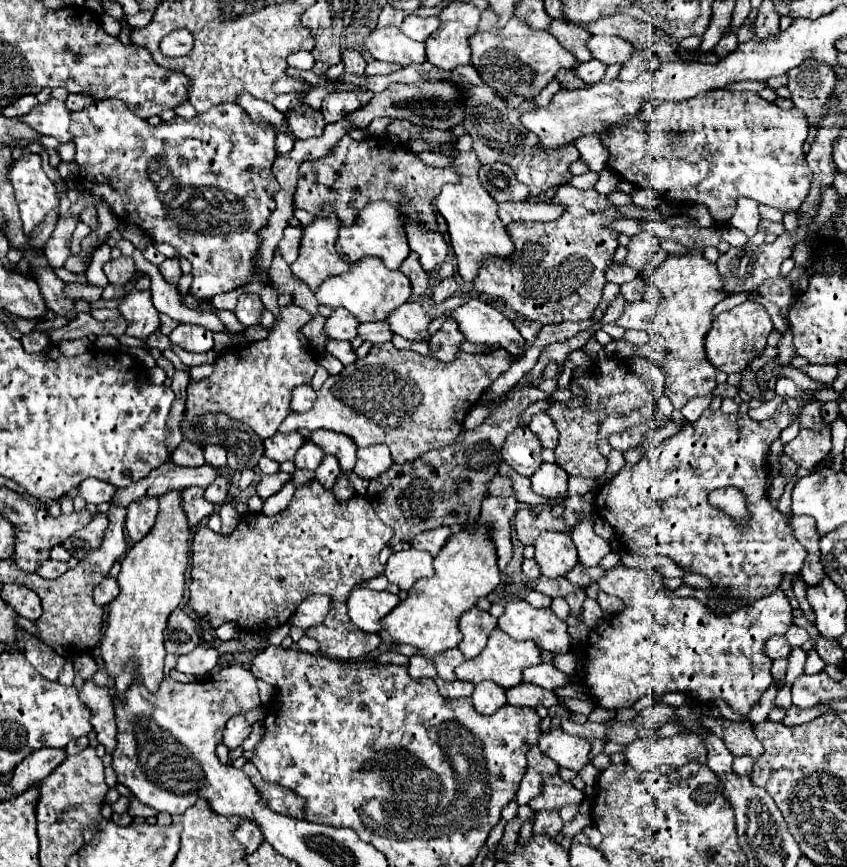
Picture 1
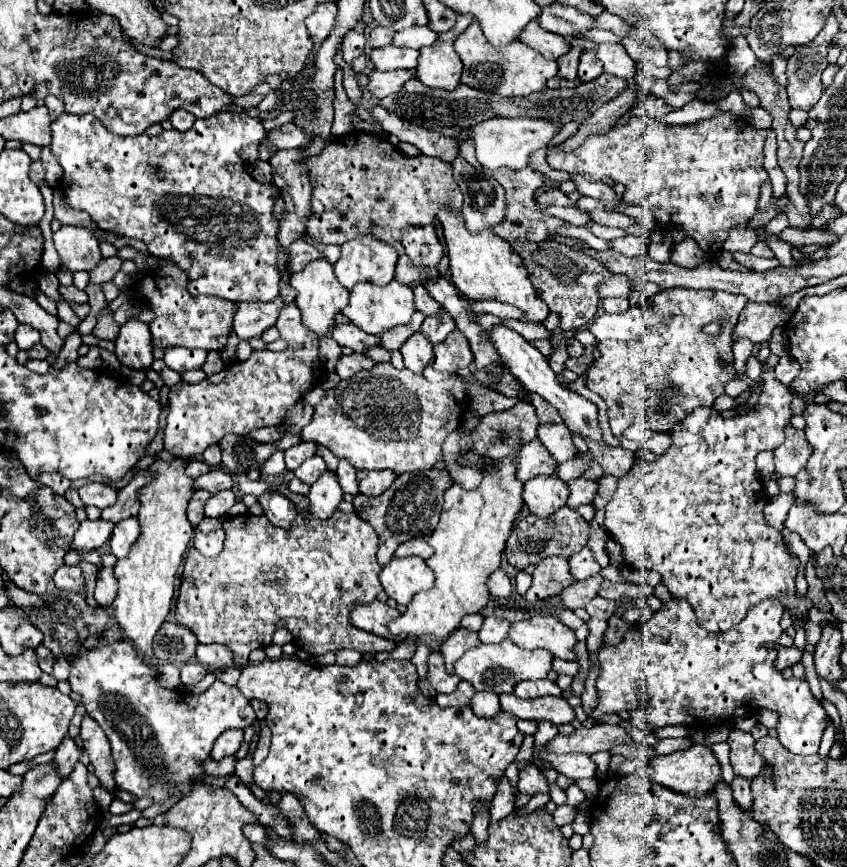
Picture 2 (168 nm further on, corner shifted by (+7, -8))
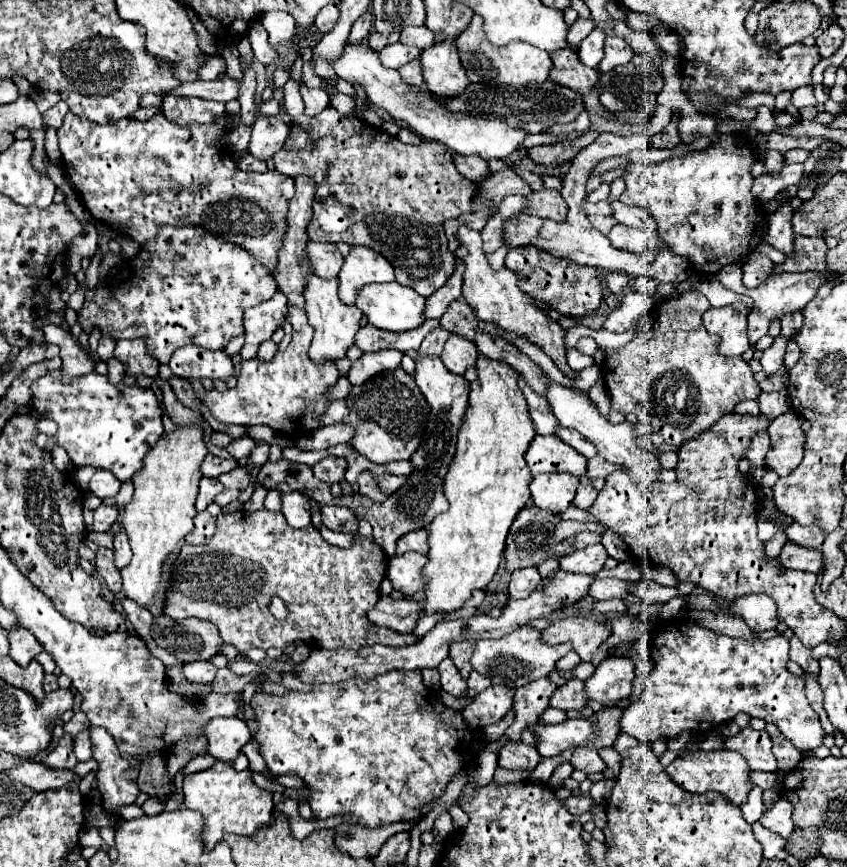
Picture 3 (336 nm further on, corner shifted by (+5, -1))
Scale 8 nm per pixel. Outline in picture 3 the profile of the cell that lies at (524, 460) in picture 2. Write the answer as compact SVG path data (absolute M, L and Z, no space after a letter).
M537 435L525 453L525 461L533 475L571 473L575 477L581 477L587 471L587 459L563 443L557 435Z

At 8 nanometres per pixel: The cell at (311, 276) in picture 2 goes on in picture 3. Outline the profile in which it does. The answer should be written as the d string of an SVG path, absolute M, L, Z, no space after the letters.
M317 275L309 277L307 289L305 289L305 311L309 317L311 327L315 329L313 335L313 343L309 349L309 357L313 359L313 363L325 363L325 361L335 361L335 359L343 359L347 349L355 343L355 333L361 327L361 311L357 307L349 307L345 305L339 297L337 297L337 279L321 279Z

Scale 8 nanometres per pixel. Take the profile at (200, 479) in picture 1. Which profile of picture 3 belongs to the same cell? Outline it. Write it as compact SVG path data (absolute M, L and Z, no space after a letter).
M237 467L237 469L233 469L231 473L221 475L219 481L221 481L227 489L239 489L239 491L243 491L245 487L251 485L251 475L249 475L249 471L247 471L245 467Z

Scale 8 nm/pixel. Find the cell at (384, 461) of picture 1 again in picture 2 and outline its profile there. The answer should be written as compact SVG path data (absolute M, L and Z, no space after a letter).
M357 470L359 492L367 496L379 496L389 488L395 474L391 470Z

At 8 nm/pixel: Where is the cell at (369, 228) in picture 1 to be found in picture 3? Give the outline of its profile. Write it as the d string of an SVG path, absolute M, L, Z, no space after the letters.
M353 247L339 273L339 299L355 305L357 293L369 283L391 283L395 273L391 263L369 247Z

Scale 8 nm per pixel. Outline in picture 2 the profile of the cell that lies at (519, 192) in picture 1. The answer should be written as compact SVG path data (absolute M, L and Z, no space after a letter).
M457 156L451 162L455 180L463 192L463 216L469 230L483 230L487 226L497 226L505 218L505 190L503 186L475 170L465 158Z

